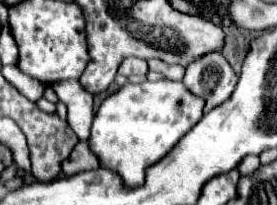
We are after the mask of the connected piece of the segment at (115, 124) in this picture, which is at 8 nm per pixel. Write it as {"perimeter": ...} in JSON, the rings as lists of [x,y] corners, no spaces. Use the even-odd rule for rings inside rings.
{"perimeter":[[[181,81],[127,83],[111,93],[95,113],[87,139],[89,149],[97,155],[101,167],[123,179],[127,189],[139,187],[145,181],[145,169],[161,161],[201,121],[203,105],[205,101],[193,97]]]}

